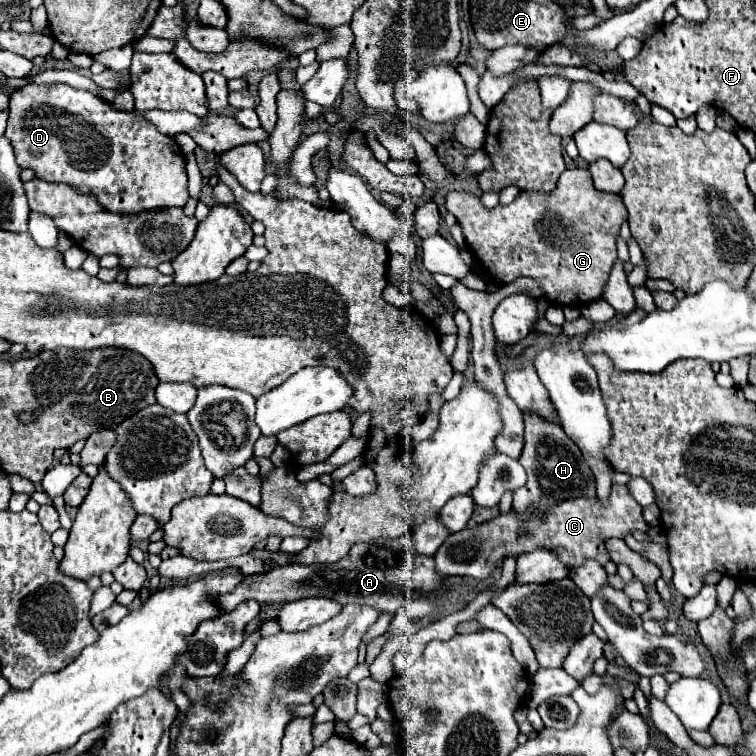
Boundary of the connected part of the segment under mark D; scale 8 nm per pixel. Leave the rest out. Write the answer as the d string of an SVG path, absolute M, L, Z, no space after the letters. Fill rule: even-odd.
M27 84L17 88L11 94L5 136L11 140L21 168L31 168L37 178L47 182L65 182L77 186L81 192L93 192L111 212L135 214L165 206L185 206L187 202L185 156L177 142L171 136L163 136L153 124L135 114L115 110L109 102L91 92L75 90L67 84Z

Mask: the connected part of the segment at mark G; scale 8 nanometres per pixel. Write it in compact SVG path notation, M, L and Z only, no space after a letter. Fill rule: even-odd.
M583 168L565 170L553 192L521 192L507 206L499 204L495 208L485 208L481 198L471 192L449 192L445 196L445 206L457 218L473 258L489 282L503 286L521 276L533 278L541 286L545 298L559 306L585 306L587 302L601 298L613 262L617 260L615 238L627 218L621 196L599 192L591 182L589 172Z

